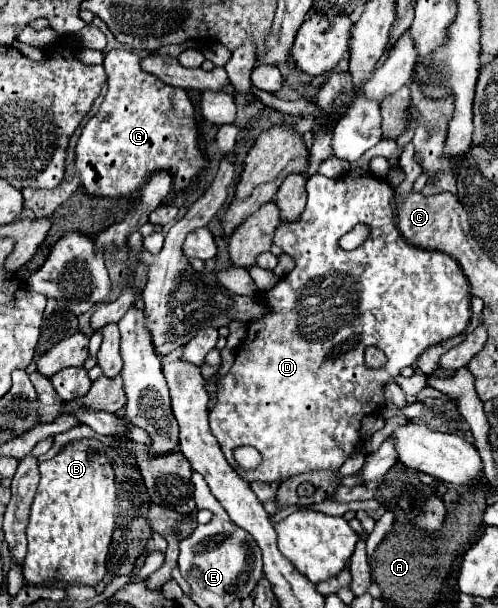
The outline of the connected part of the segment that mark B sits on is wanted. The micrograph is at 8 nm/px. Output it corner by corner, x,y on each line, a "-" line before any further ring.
79,439
69,443
65,449
61,449
51,461
39,463
39,487
33,499
29,527
27,527
27,539
29,539
29,553
25,557
23,565
23,577
27,583
41,585
49,579
65,581
65,583
79,583
79,585
97,585
103,581
105,575
105,559
115,527
115,473
109,465
103,443
97,439

